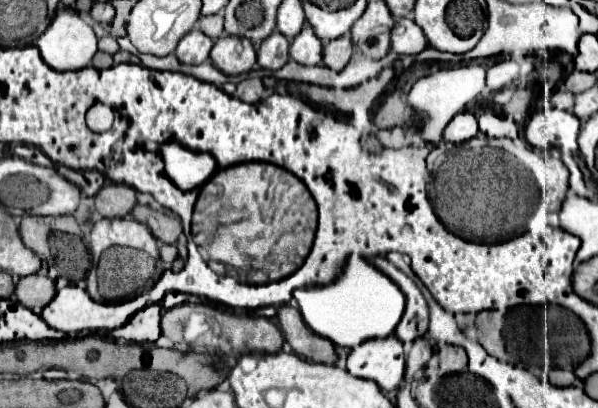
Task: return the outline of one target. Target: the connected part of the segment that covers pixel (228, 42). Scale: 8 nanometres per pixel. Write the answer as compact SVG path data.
M229 35L215 41L209 57L215 63L215 67L225 75L249 73L255 65L255 51L251 41Z

